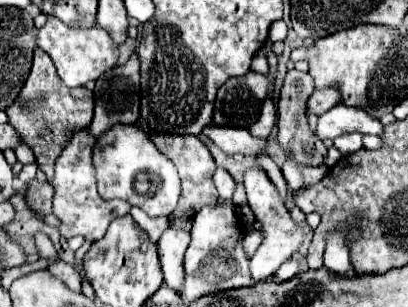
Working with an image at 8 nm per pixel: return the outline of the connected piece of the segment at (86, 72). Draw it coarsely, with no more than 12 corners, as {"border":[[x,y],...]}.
{"border":[[48,16],[36,42],[70,88],[114,68],[118,44],[98,26]]}

